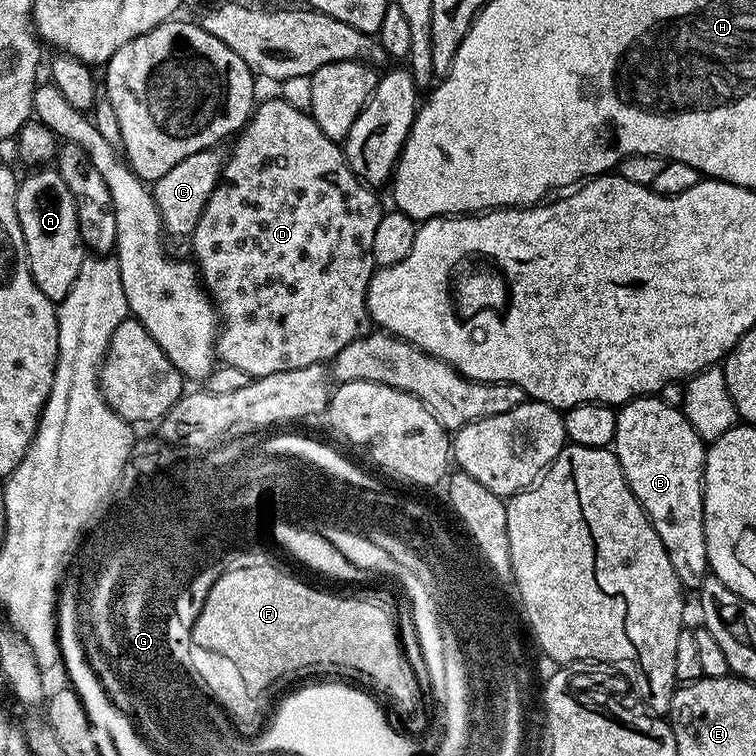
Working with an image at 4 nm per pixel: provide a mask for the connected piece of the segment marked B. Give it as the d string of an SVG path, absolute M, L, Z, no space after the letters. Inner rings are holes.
M653 394L619 405L614 451L634 498L638 498L658 538L662 538L662 546L666 546L680 587L699 590L710 575L704 529L705 441L680 408Z

